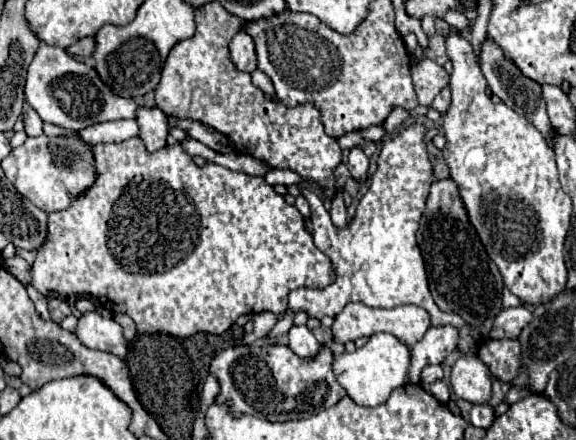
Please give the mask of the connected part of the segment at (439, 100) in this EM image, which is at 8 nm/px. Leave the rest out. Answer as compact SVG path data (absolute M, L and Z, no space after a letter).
M443 88L433 100L433 108L439 110L439 112L447 112L449 110L449 100L451 100L451 92L449 92L449 88Z

